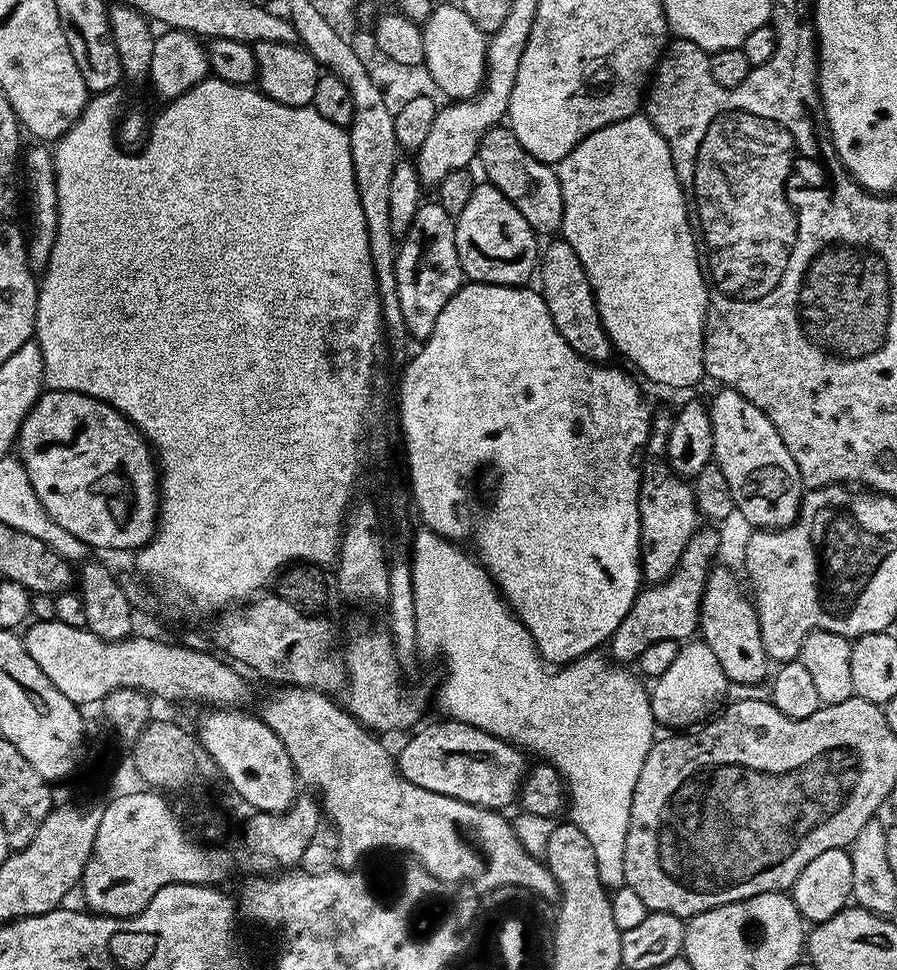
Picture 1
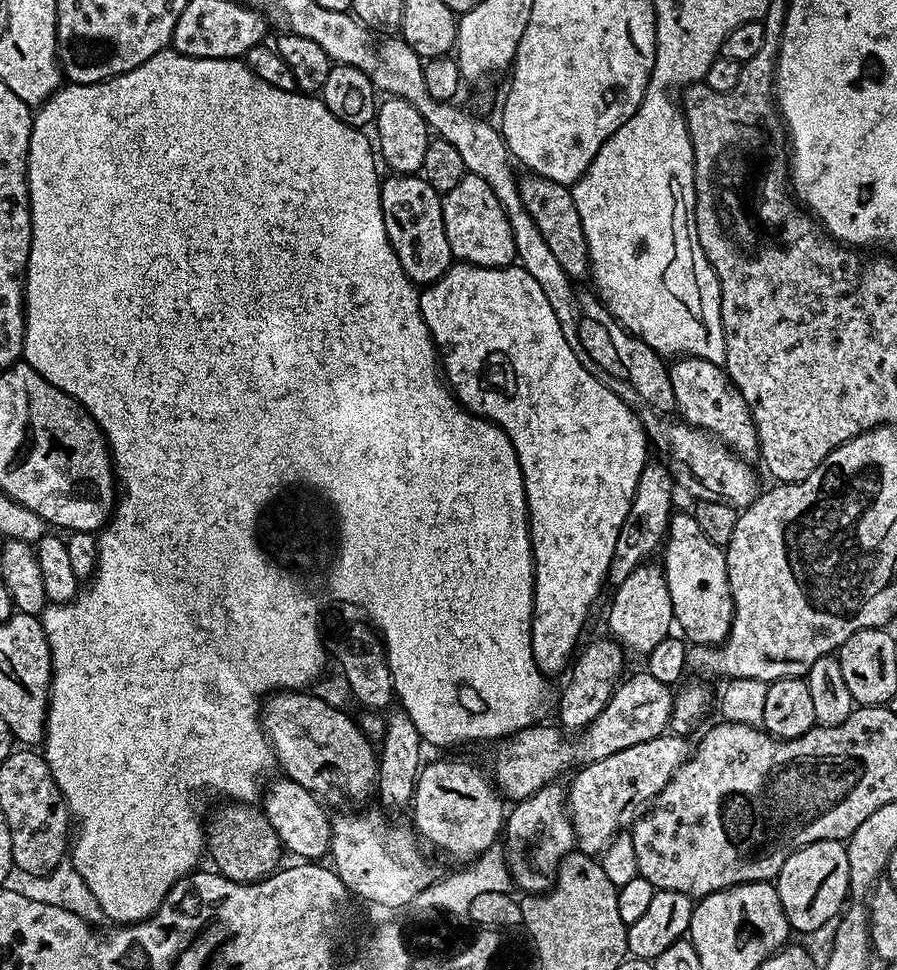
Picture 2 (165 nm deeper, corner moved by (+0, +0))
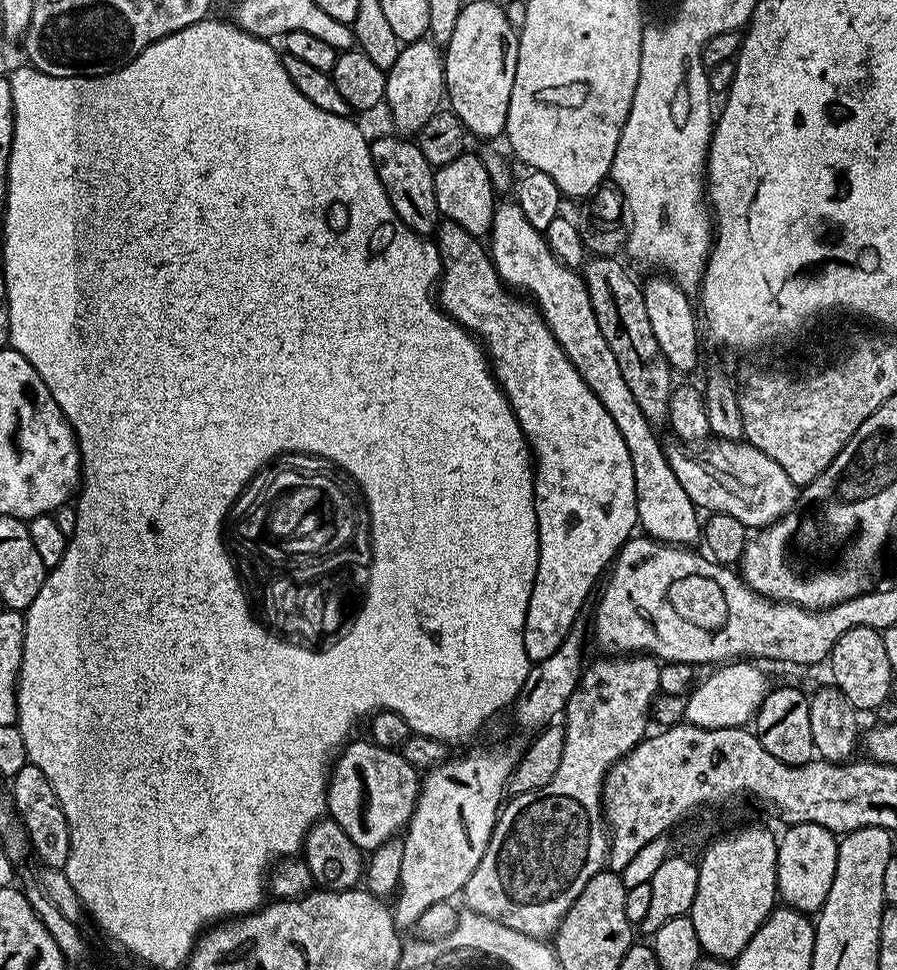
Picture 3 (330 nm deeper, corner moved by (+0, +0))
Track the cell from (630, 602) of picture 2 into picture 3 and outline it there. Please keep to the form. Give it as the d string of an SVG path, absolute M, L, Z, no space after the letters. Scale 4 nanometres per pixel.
M612 654L581 671L580 681L562 713L564 746L562 762L554 778L542 790L512 796L500 809L486 854L478 870L470 874L462 900L473 913L486 915L511 930L539 937L555 937L562 918L582 894L586 882L605 867L608 858L608 829L604 822L604 779L626 753L633 752L649 731L650 713L660 692L661 661L647 654Z

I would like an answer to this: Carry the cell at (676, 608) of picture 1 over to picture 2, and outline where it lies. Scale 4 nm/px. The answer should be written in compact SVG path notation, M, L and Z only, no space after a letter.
M605 638L605 640L592 640L588 645L586 644L583 645L584 650L582 648L571 663L570 671L567 673L568 685L565 686L564 693L560 696L558 724L561 729L572 734L587 728L594 722L594 718L598 718L598 714L602 714L602 710L616 693L616 685L625 675L626 653L615 640Z

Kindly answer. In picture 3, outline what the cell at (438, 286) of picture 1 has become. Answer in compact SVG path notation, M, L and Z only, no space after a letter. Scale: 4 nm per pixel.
M403 135L380 136L371 141L372 161L376 163L378 178L402 222L420 236L431 237L442 217L438 210L438 198L434 198L434 169L422 158L422 150Z

